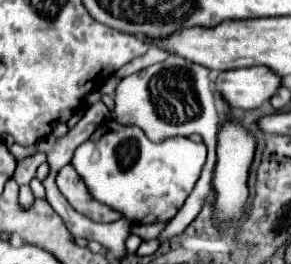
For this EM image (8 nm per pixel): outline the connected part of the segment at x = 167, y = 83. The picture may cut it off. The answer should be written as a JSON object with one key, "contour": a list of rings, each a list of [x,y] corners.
{"contour":[[[172,55],[166,61],[150,65],[138,73],[132,73],[118,83],[116,107],[112,111],[112,117],[122,125],[140,127],[152,141],[164,141],[170,137],[190,137],[192,133],[198,133],[208,147],[208,165],[202,169],[202,175],[198,179],[194,191],[188,195],[182,211],[172,221],[166,223],[164,231],[158,237],[158,241],[164,243],[164,241],[180,235],[196,219],[196,215],[200,213],[204,199],[212,187],[212,171],[216,165],[216,143],[218,143],[220,117],[216,111],[216,99],[214,99],[214,91],[212,91],[212,83],[210,83],[210,71],[206,67],[200,67],[196,63],[190,63],[186,59]]]}

